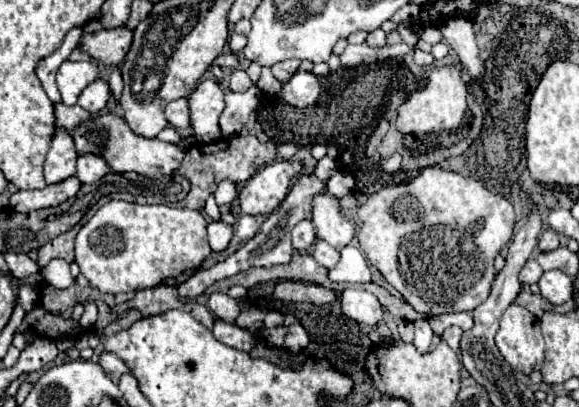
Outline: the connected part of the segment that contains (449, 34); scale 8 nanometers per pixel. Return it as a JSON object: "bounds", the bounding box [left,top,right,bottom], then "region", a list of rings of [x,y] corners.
{"bounds":[438,16,484,78],"region":[[[452,16],[452,18],[444,20],[438,26],[438,30],[442,32],[448,46],[456,50],[456,54],[460,56],[460,62],[462,62],[462,66],[466,66],[468,74],[472,78],[480,78],[484,74],[484,60],[478,56],[480,50],[476,46],[472,22],[462,16]]]}

